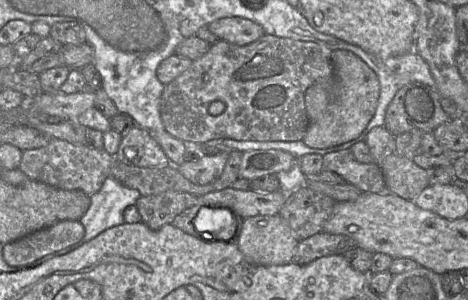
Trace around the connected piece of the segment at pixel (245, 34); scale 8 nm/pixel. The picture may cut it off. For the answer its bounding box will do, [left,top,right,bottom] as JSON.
[207,17,265,46]

